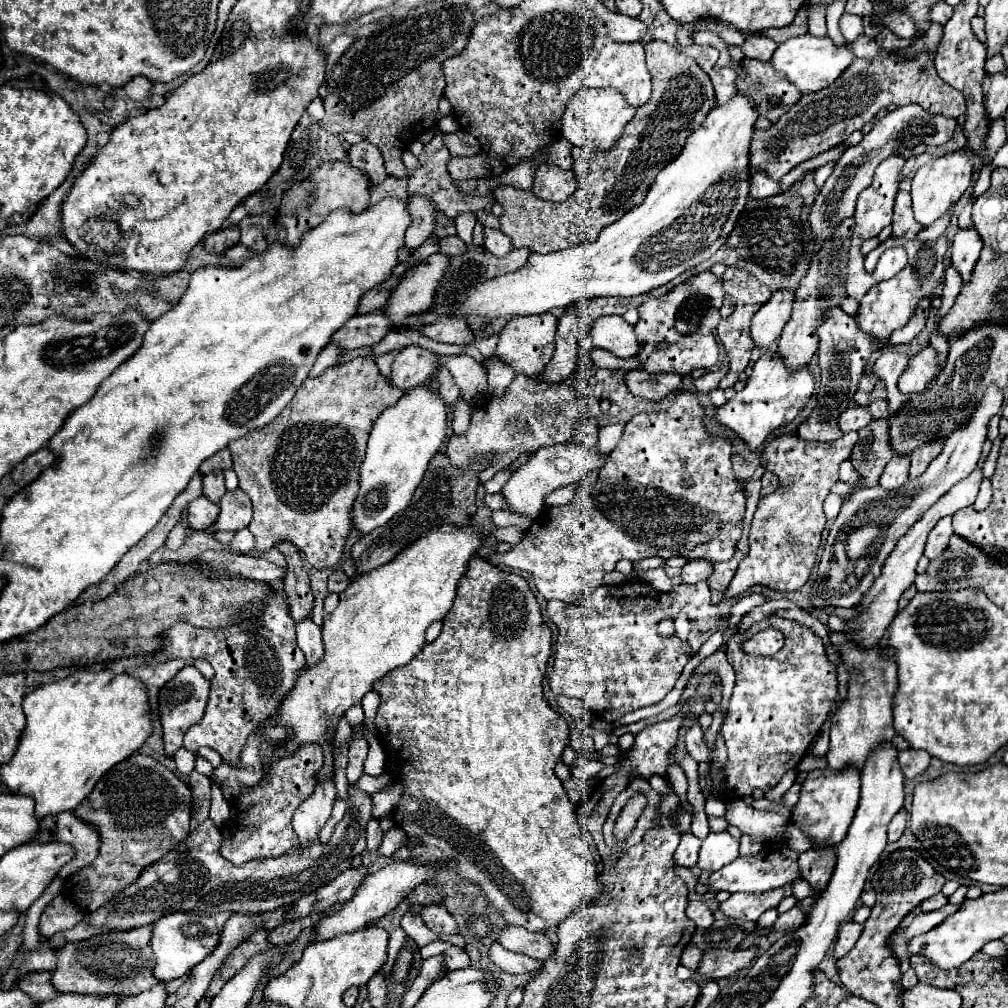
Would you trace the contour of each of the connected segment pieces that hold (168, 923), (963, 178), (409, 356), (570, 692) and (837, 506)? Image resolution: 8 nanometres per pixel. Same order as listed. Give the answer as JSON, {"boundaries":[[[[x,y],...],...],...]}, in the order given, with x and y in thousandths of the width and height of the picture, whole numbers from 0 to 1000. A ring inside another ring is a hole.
{"boundaries":[[[[173,906],[173,908],[165,908],[161,912],[157,912],[151,918],[151,945],[155,949],[155,957],[153,957],[153,969],[157,969],[159,973],[169,973],[169,971],[177,971],[183,965],[187,965],[192,957],[196,957],[204,947],[210,945],[210,941],[214,939],[218,930],[218,922],[214,920],[210,910],[204,908],[196,908],[196,906]]],[[[952,150],[937,154],[913,166],[905,176],[905,207],[909,219],[915,225],[923,225],[929,217],[933,217],[942,207],[942,203],[946,203],[956,193],[956,189],[964,180],[964,170],[966,170],[964,158],[960,158]]],[[[413,342],[401,344],[399,348],[395,348],[389,360],[389,370],[385,374],[385,380],[397,388],[403,388],[407,384],[421,380],[431,366],[433,366],[431,350]]],[[[629,576],[629,578],[609,580],[609,582],[597,580],[595,584],[589,584],[583,592],[575,592],[575,596],[567,596],[567,600],[560,596],[544,596],[542,606],[546,616],[552,618],[554,622],[552,654],[550,654],[550,664],[546,668],[548,688],[573,691],[579,695],[579,701],[583,705],[593,705],[598,714],[605,716],[635,701],[643,701],[657,695],[667,686],[679,660],[687,652],[685,640],[681,636],[675,636],[673,632],[659,634],[651,628],[653,616],[663,612],[669,614],[673,606],[679,606],[696,628],[702,624],[710,624],[716,610],[712,602],[704,598],[704,584],[700,576],[667,582],[665,588],[653,588],[651,584],[647,584],[647,580],[639,576]]],[[[823,489],[819,493],[816,501],[816,506],[819,511],[819,514],[823,516],[829,515],[833,508],[835,499],[836,495],[832,491],[828,489]]]]}

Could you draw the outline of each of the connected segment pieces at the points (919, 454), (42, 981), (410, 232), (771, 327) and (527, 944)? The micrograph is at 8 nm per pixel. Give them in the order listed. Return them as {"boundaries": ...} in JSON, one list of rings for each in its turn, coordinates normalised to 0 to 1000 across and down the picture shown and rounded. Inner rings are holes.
{"boundaries":[[[[929,438],[929,439],[921,439],[921,441],[915,441],[913,445],[909,445],[909,449],[905,449],[905,453],[903,453],[905,459],[903,459],[903,471],[901,471],[901,475],[911,473],[913,469],[917,469],[917,465],[921,465],[923,457],[933,451],[935,441],[937,441],[935,438]]],[[[36,963],[36,965],[26,965],[16,973],[16,979],[22,981],[28,989],[34,993],[48,993],[50,989],[56,989],[56,981],[50,975],[50,965],[48,963]]],[[[415,193],[405,195],[405,211],[409,215],[409,221],[403,227],[401,241],[407,247],[417,245],[427,235],[431,227],[431,207],[433,203],[423,195],[415,195]]],[[[770,289],[764,299],[760,299],[752,311],[746,314],[744,334],[750,344],[760,346],[764,344],[776,330],[778,322],[784,316],[788,295],[782,289]]],[[[508,918],[494,924],[494,936],[504,943],[518,945],[534,953],[540,953],[548,949],[550,945],[550,939],[540,926],[528,926],[518,920],[508,920]]]]}

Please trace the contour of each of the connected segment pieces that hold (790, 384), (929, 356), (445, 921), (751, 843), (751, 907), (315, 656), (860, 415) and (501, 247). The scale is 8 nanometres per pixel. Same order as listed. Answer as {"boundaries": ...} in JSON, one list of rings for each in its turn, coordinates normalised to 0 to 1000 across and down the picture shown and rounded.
{"boundaries":[[[[770,350],[756,352],[740,378],[740,384],[710,406],[708,418],[714,420],[716,424],[726,426],[748,447],[756,443],[770,426],[786,420],[794,412],[806,390],[808,390],[808,374],[802,368],[802,364],[784,370],[778,364],[778,360],[770,354]]],[[[919,344],[915,346],[911,352],[907,352],[901,360],[901,364],[897,366],[897,370],[891,376],[891,386],[899,392],[903,390],[911,390],[915,388],[933,368],[933,360],[931,360],[931,350],[927,344]]],[[[438,896],[423,898],[419,904],[419,914],[433,928],[452,928],[454,926],[454,918],[452,918],[450,910],[442,904],[442,900]]],[[[736,828],[736,832],[734,832],[734,848],[736,848],[736,850],[750,848],[750,846],[754,846],[754,842],[756,842],[754,834],[748,834],[748,832],[744,832],[742,828]]],[[[776,882],[758,884],[754,888],[748,886],[726,886],[718,896],[714,896],[714,906],[726,912],[740,912],[740,914],[752,914],[752,910],[764,902],[772,900],[778,886]]],[[[302,612],[302,614],[298,614],[294,618],[294,630],[296,630],[298,644],[304,650],[304,658],[312,660],[319,652],[319,648],[321,648],[317,622],[308,612]]],[[[845,404],[845,406],[837,406],[831,412],[831,424],[833,428],[841,430],[841,428],[853,428],[855,424],[859,424],[865,418],[865,412],[857,406],[857,404]]],[[[480,227],[480,245],[492,255],[500,255],[502,251],[508,249],[506,237],[494,227]]]]}

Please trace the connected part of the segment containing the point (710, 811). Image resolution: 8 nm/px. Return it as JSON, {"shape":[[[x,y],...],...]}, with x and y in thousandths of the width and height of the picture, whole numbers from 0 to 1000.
{"shape":[[[704,789],[700,793],[700,809],[718,809],[718,807],[720,807],[720,797],[716,797],[714,793]]]}

